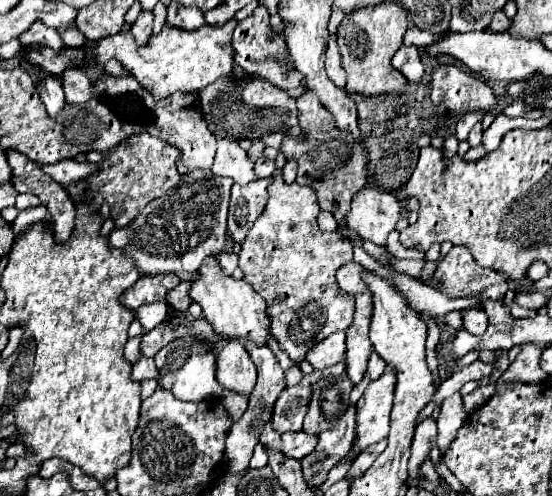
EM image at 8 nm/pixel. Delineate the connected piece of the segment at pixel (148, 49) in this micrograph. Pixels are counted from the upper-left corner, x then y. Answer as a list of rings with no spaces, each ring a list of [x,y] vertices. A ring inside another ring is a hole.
[[[231,19],[221,27],[203,25],[195,31],[185,31],[179,27],[165,25],[157,35],[151,35],[145,45],[137,45],[135,37],[127,33],[117,33],[111,37],[103,37],[97,41],[91,57],[105,65],[111,59],[117,59],[143,89],[147,89],[155,99],[165,99],[177,91],[199,91],[209,83],[217,81],[221,75],[229,75],[233,71],[233,47],[231,35],[237,27],[237,21]]]

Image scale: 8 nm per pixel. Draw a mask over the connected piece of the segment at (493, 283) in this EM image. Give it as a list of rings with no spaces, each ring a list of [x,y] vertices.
[[[453,247],[437,265],[435,279],[441,281],[441,293],[451,297],[487,295],[495,301],[507,293],[507,281],[493,269],[479,267],[469,249]]]

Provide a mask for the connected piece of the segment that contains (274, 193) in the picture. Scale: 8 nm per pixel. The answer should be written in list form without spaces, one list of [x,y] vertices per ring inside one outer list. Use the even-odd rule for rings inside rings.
[[[275,177],[273,183],[267,187],[269,201],[265,213],[255,221],[249,237],[241,245],[239,253],[239,267],[245,271],[245,281],[253,285],[253,289],[267,301],[267,313],[271,319],[271,333],[279,341],[279,345],[289,353],[289,357],[299,363],[305,359],[307,349],[315,343],[323,341],[335,331],[347,331],[353,321],[355,297],[343,293],[337,285],[335,273],[345,261],[353,259],[353,245],[351,241],[343,239],[337,231],[325,233],[317,227],[317,195],[309,187],[301,187],[297,183],[285,185],[283,177]]]

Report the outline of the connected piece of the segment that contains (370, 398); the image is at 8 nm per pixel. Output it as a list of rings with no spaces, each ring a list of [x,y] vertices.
[[[387,367],[379,379],[369,383],[357,401],[357,445],[353,445],[351,451],[359,453],[389,435],[389,413],[395,383],[397,375],[393,367]]]

